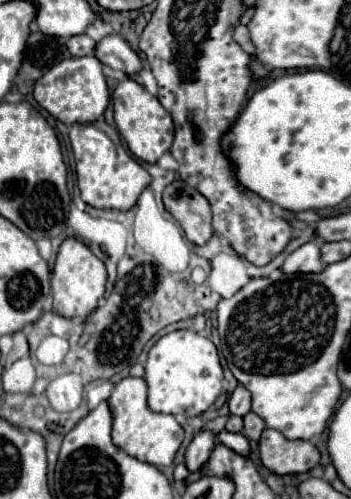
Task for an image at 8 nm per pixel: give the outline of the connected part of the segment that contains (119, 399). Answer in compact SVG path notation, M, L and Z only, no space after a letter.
M127 376L119 380L107 400L113 414L113 444L125 450L129 456L153 464L169 466L183 442L183 428L171 414L155 414L147 406L147 382L143 378Z

